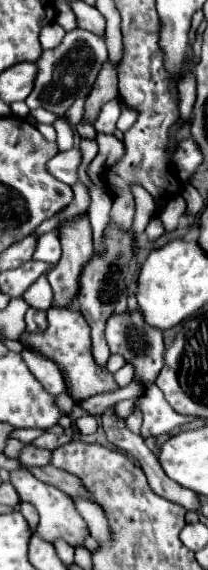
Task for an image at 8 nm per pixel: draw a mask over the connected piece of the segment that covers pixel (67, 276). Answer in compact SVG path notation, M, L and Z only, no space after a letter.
M87 211L67 221L61 221L55 231L59 233L63 245L63 257L59 265L49 271L47 279L55 293L53 305L65 307L69 301L75 299L81 269L91 259L93 253L93 233L91 233Z

